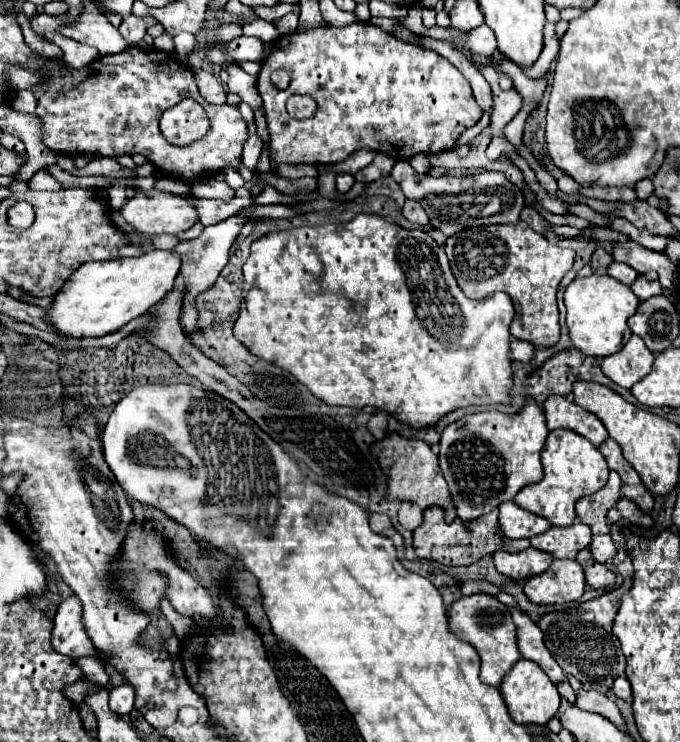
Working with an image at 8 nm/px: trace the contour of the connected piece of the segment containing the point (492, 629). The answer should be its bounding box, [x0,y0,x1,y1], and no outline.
[449,594,521,686]

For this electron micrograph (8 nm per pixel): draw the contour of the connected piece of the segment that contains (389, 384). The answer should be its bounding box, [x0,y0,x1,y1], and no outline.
[235,214,513,428]

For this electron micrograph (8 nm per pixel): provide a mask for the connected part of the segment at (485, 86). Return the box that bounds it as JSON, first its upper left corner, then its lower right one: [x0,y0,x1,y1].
[423,38,495,114]

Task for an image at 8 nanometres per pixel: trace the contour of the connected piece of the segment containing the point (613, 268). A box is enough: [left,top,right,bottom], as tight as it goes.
[609,262,639,286]

